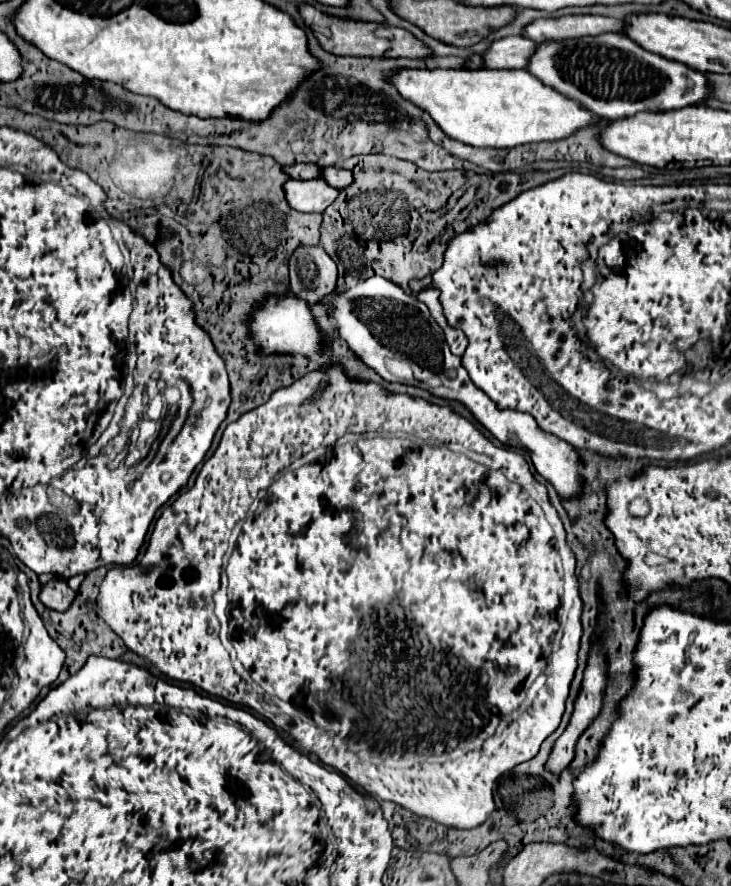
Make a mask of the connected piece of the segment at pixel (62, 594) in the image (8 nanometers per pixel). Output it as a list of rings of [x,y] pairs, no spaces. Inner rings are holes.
[[[54,576],[52,580],[48,580],[42,588],[40,588],[40,602],[46,606],[46,608],[52,608],[52,610],[58,610],[58,612],[66,612],[66,608],[70,608],[72,600],[74,600],[76,592],[68,586],[66,580]]]

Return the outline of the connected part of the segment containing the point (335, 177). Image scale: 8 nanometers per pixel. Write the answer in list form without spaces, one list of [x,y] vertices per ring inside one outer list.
[[[328,166],[328,168],[322,168],[322,180],[326,180],[326,184],[330,184],[332,188],[342,190],[342,188],[346,188],[346,184],[350,184],[352,172]]]

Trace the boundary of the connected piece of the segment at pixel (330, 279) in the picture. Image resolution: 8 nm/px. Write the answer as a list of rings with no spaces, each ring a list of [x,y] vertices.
[[[298,246],[290,260],[290,290],[308,304],[316,304],[336,288],[338,270],[322,246]]]

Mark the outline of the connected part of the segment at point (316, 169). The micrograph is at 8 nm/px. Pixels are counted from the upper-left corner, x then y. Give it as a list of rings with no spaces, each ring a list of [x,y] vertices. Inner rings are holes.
[[[294,164],[294,166],[284,166],[282,170],[284,170],[284,174],[288,172],[288,176],[294,180],[320,178],[320,166],[314,166],[314,164]]]

